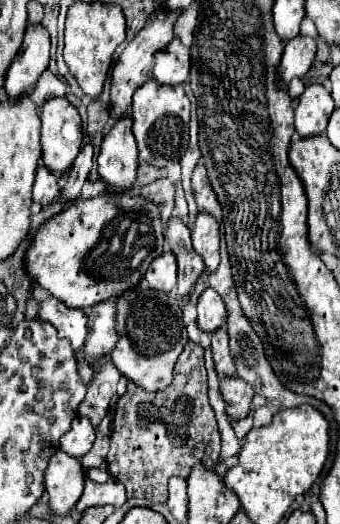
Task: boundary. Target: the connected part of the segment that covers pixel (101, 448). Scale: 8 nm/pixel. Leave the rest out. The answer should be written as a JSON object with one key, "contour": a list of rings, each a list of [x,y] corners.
{"contour":[[[108,414],[102,422],[95,428],[96,440],[92,450],[82,458],[82,466],[84,470],[90,470],[92,466],[100,466],[106,460],[108,454],[108,446],[110,446],[110,435],[112,429],[112,416]]]}

